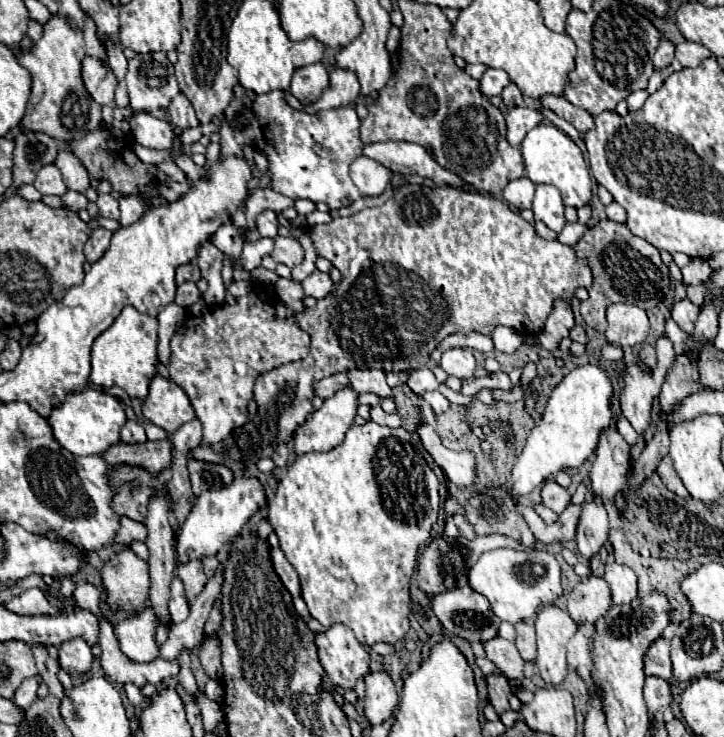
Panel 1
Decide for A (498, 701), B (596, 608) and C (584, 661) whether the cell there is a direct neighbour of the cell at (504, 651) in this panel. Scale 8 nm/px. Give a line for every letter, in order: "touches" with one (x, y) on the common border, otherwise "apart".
A: touches (503, 675)
B: apart
C: apart

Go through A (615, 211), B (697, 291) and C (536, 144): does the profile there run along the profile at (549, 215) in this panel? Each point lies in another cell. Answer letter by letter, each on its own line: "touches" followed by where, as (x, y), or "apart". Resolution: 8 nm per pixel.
A: apart
B: apart
C: touches (556, 188)

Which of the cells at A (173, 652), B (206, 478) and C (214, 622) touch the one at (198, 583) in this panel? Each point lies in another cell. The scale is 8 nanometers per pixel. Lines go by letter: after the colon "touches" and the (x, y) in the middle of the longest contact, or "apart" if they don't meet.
A: touches (201, 592)
B: apart
C: apart

